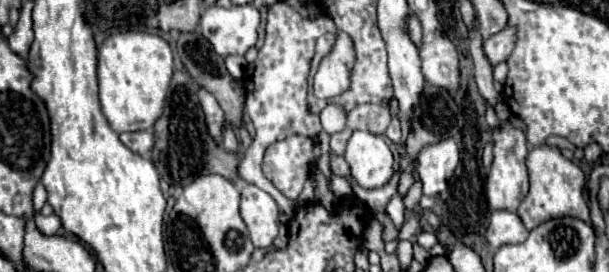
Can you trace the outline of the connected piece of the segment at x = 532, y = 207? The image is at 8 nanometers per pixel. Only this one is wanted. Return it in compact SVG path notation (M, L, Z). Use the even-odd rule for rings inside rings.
M540 145L532 147L526 157L526 167L530 173L530 193L518 207L518 215L524 221L528 229L538 227L538 223L544 223L546 219L554 219L558 215L578 215L580 219L590 221L590 209L586 201L586 175L584 171L566 159L558 147Z

